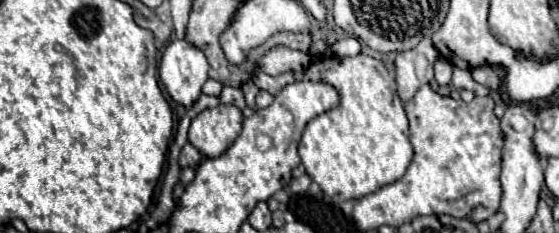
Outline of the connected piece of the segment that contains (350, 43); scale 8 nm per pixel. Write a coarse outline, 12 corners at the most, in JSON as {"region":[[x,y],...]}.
{"region":[[354,37],[332,43],[324,55],[358,55],[362,45]]}

